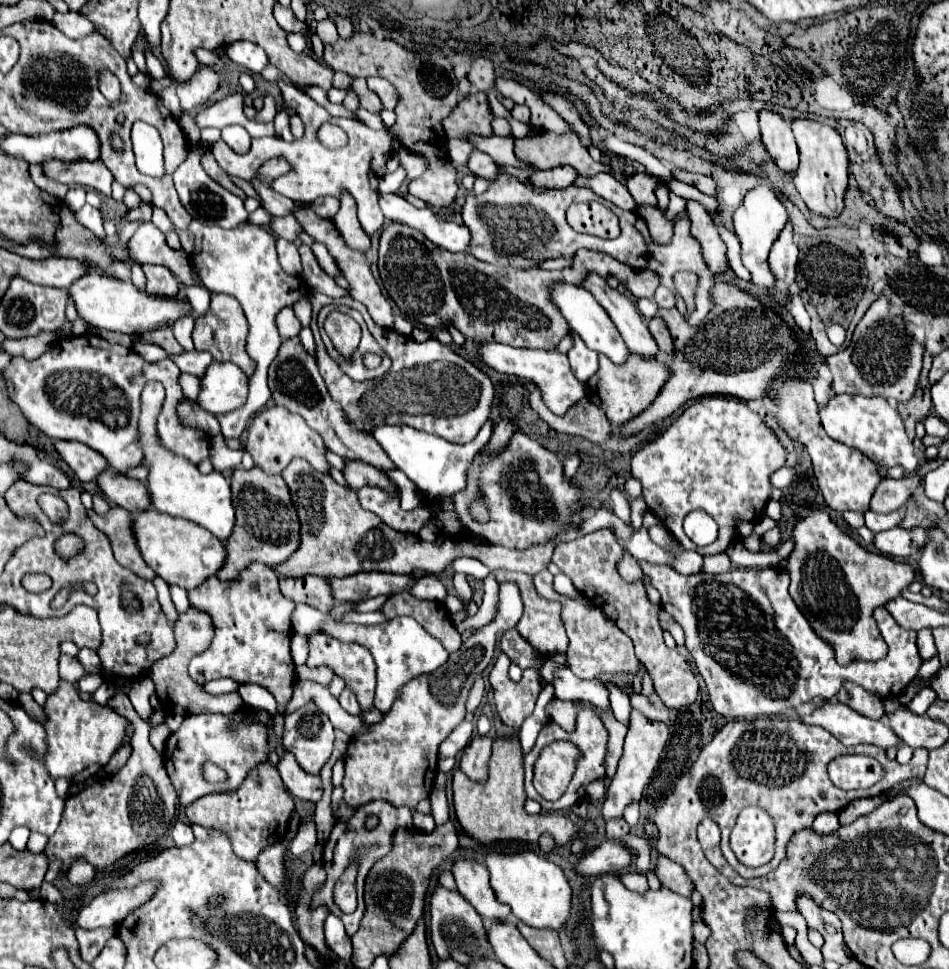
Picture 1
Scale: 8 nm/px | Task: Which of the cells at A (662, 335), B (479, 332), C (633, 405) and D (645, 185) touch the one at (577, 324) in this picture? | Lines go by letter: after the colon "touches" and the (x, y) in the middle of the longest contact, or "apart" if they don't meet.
A: apart
B: touches (557, 306)
C: touches (612, 361)
D: apart

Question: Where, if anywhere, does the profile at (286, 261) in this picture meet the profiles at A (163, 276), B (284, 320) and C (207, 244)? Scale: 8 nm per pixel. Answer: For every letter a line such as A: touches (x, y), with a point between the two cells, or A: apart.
A: apart
B: apart
C: touches (280, 263)

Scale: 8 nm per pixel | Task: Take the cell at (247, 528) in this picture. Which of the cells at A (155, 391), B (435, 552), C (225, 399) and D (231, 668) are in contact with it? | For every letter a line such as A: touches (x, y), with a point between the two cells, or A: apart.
A: touches (234, 508)
B: touches (297, 517)
C: apart
D: touches (243, 570)

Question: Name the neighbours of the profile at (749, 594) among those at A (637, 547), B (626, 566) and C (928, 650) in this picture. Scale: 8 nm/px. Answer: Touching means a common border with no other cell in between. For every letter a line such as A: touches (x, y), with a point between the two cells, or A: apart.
A: touches (651, 562)
B: touches (640, 566)
C: touches (917, 647)

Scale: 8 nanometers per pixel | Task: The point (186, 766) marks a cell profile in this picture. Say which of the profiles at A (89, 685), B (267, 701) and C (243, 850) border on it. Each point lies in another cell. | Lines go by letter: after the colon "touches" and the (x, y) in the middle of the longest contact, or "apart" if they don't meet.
A: apart
B: touches (249, 707)
C: touches (227, 791)

